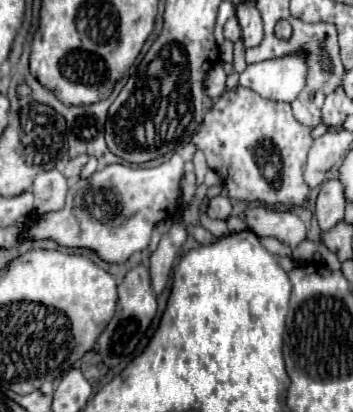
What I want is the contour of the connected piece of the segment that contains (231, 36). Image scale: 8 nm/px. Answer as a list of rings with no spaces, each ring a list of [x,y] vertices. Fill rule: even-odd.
[[[236,16],[227,20],[224,26],[224,38],[232,42],[236,42],[241,37],[241,28]]]

